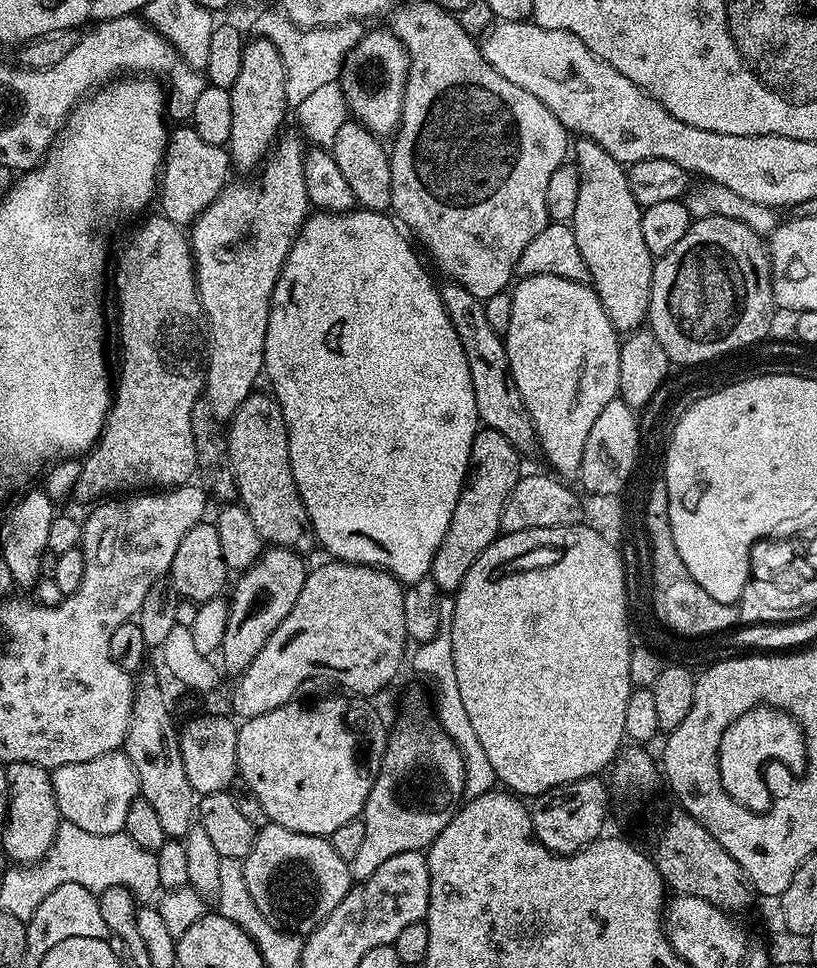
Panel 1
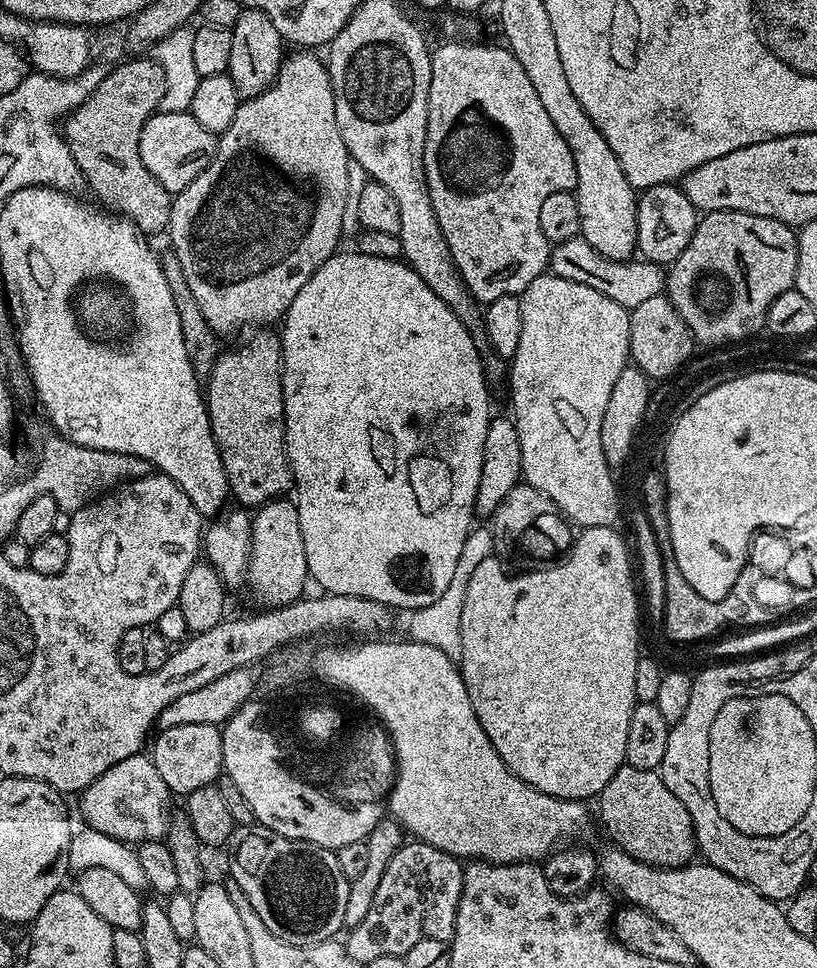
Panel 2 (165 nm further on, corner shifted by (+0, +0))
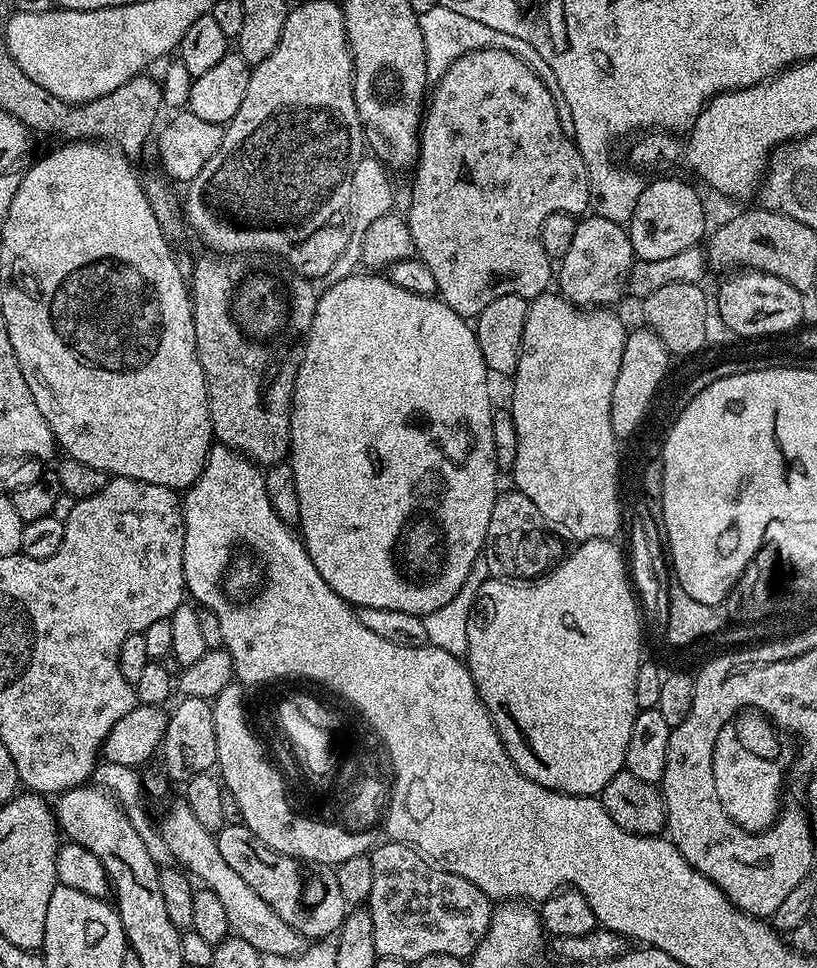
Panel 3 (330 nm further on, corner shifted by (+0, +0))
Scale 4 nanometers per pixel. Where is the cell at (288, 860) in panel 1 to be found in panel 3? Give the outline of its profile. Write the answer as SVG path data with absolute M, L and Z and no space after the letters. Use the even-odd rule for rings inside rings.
M225 824L221 832L215 833L219 853L226 858L226 864L242 878L246 884L253 888L255 894L268 903L282 918L305 938L328 938L339 933L342 922L346 915L346 905L342 898L342 890L338 890L338 878L331 867L322 864L310 864L307 860L296 860L293 856L287 856L276 852L270 846L266 846L255 836L250 829L243 824Z

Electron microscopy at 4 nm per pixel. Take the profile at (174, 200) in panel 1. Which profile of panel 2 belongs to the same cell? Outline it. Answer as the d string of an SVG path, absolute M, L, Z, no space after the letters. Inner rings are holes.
M157 110L140 131L138 150L142 154L142 162L158 182L170 194L186 190L202 170L206 170L208 163L214 158L218 143L217 133L206 130L206 126L198 123L191 111L165 112Z

